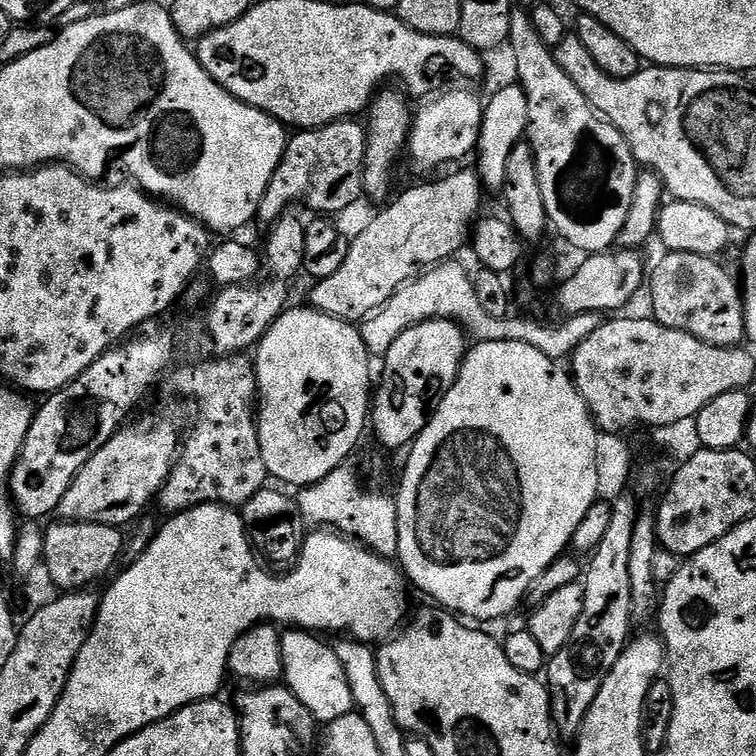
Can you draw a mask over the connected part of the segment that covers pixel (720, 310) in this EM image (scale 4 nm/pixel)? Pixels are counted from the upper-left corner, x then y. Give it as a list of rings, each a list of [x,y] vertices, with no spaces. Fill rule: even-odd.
[[[668,252],[650,272],[651,315],[667,328],[682,330],[707,344],[734,348],[745,343],[742,288],[720,265],[719,259],[702,254]]]

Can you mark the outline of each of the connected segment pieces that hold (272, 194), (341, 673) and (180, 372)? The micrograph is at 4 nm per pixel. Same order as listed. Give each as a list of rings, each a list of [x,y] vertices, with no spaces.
[[[352,118],[335,120],[333,124],[321,128],[297,131],[289,139],[278,170],[274,170],[274,178],[270,178],[270,186],[260,203],[259,219],[265,220],[265,225],[275,224],[278,217],[296,206],[292,204],[298,203],[299,200],[305,200],[316,211],[313,213],[332,214],[328,212],[344,212],[356,199],[364,196],[364,159],[368,133],[363,123],[356,123],[360,122]]]
[[[288,630],[281,635],[282,662],[284,663],[283,683],[310,710],[310,714],[321,725],[333,724],[338,718],[354,710],[350,682],[346,682],[346,670],[338,662],[332,644],[323,644],[319,635],[307,630]]]
[[[244,354],[211,359],[193,368],[177,367],[171,373],[173,390],[180,396],[193,396],[196,429],[187,433],[178,463],[160,489],[158,504],[168,514],[184,512],[199,504],[227,504],[239,509],[270,480],[266,462],[262,462],[258,416],[254,411],[258,389],[253,361]]]

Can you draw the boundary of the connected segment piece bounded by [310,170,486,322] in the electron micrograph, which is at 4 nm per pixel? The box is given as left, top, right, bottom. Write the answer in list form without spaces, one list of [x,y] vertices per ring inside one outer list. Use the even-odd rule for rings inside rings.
[[[475,171],[456,172],[445,180],[436,180],[433,184],[420,184],[417,188],[408,188],[402,192],[387,206],[381,207],[377,211],[380,213],[356,237],[351,237],[346,262],[342,262],[342,266],[338,266],[338,270],[334,270],[330,278],[322,278],[311,285],[311,307],[339,320],[359,322],[380,309],[401,286],[415,280],[425,270],[451,261],[455,257],[452,255],[463,244],[465,247],[469,243],[470,233],[481,215],[480,203],[483,202],[484,196],[486,197],[486,189]]]

